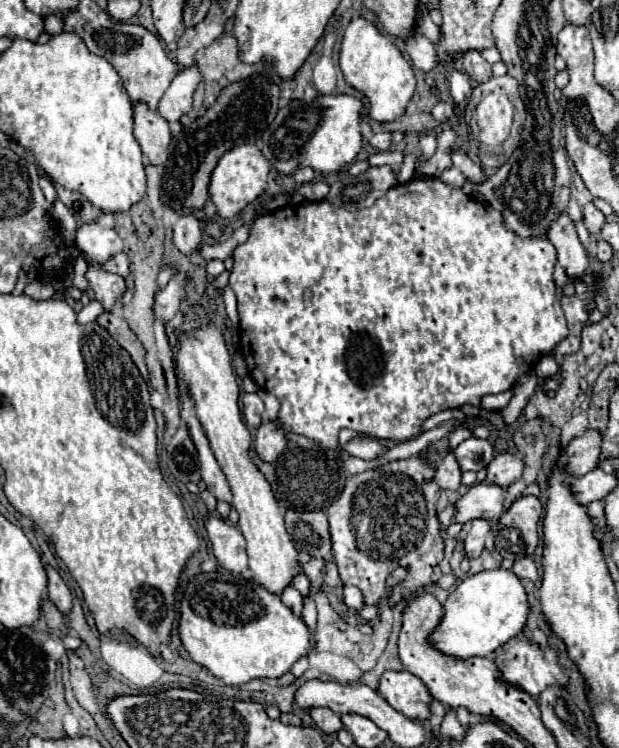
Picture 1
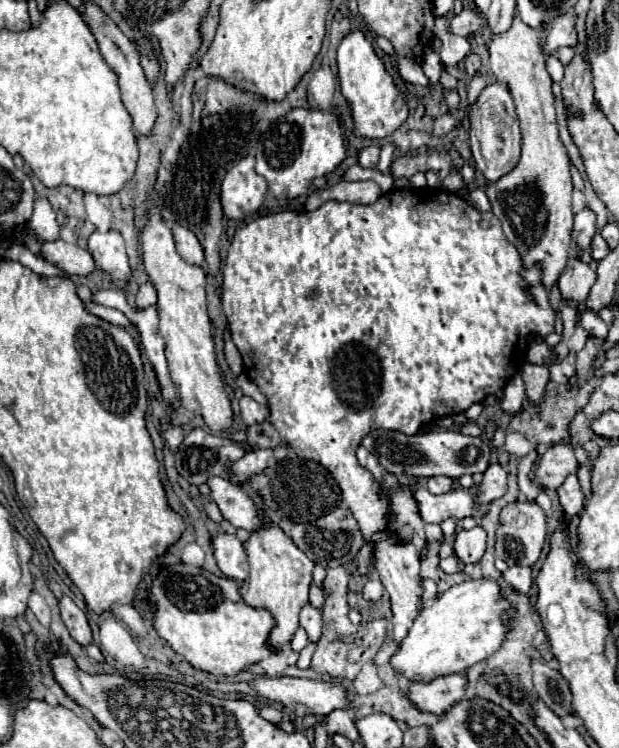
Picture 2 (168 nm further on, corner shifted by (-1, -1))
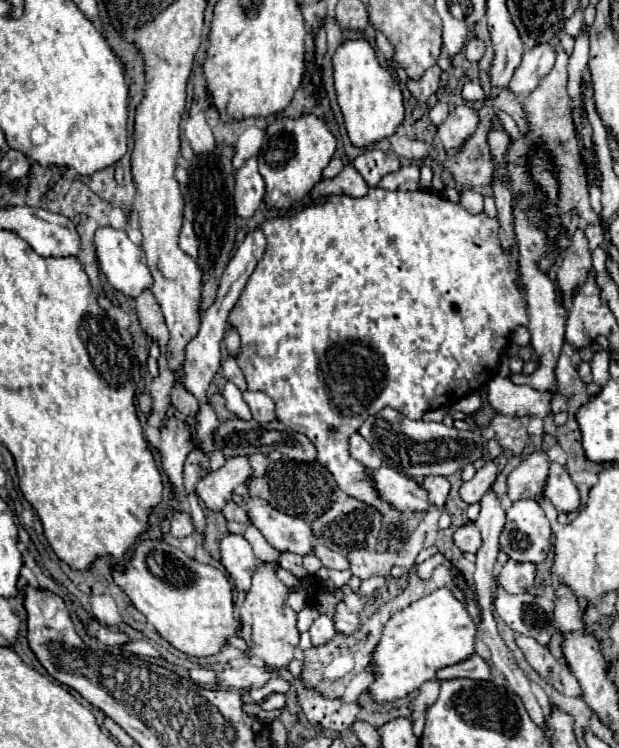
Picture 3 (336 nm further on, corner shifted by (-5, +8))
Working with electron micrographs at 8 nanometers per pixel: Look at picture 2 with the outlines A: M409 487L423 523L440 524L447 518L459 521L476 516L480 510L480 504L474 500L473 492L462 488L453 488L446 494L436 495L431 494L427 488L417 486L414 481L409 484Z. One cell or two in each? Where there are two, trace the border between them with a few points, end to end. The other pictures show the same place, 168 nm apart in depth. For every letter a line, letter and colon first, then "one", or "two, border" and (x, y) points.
A: one

